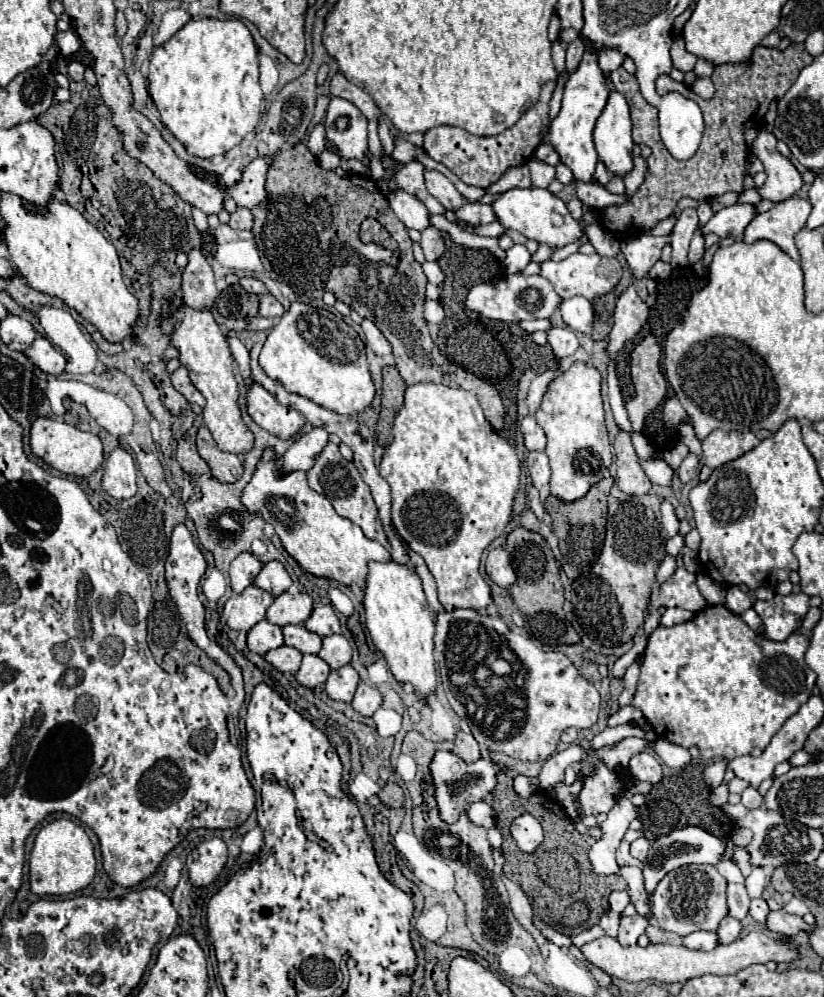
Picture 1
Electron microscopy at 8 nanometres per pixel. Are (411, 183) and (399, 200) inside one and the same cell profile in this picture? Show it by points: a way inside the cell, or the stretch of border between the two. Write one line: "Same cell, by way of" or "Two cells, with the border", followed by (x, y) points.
Two cells, with the border (393, 186), (403, 189), (406, 193), (410, 193), (410, 195), (422, 201), (430, 215)

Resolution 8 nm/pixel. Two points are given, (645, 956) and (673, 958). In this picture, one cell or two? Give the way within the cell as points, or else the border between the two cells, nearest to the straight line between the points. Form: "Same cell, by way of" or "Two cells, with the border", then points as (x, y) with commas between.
Same cell, by way of (659, 958)

